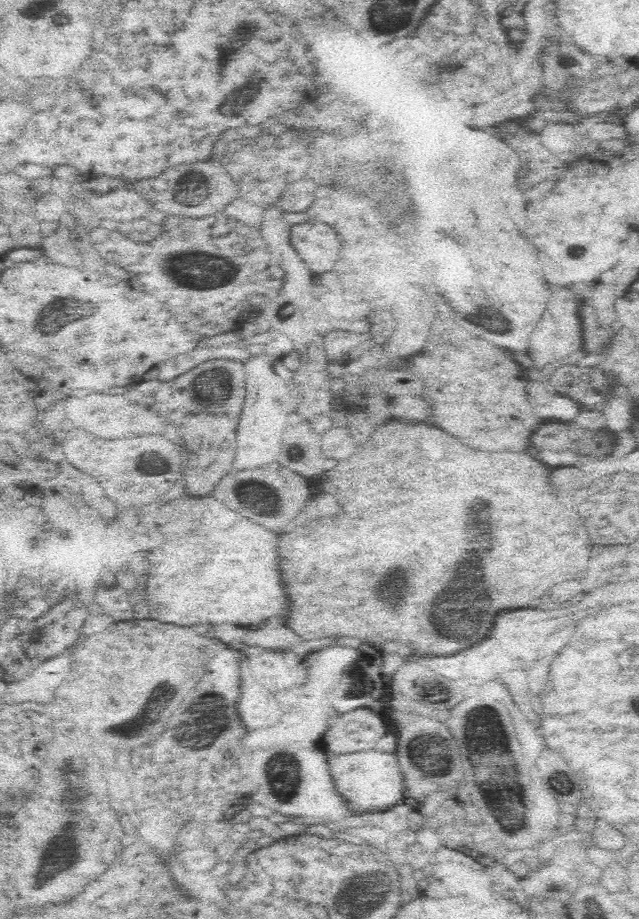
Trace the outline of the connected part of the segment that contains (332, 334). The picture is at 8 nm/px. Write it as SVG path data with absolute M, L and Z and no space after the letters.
M334 328L323 332L323 341L323 352L326 359L328 361L340 361L341 363L352 360L369 346L365 333L353 333Z

